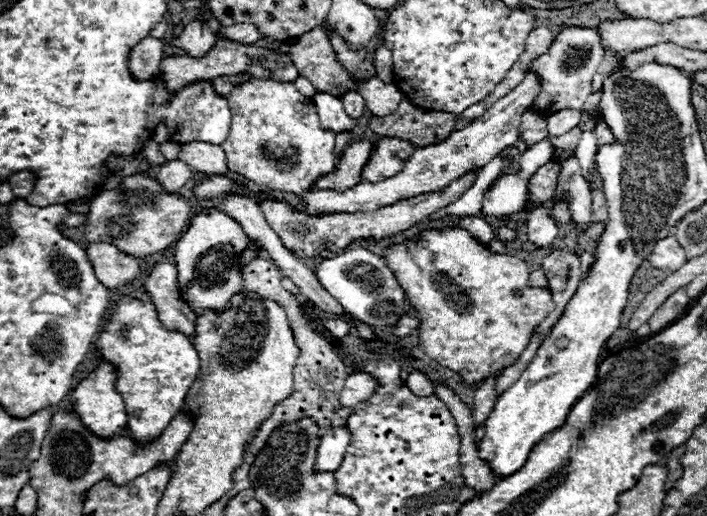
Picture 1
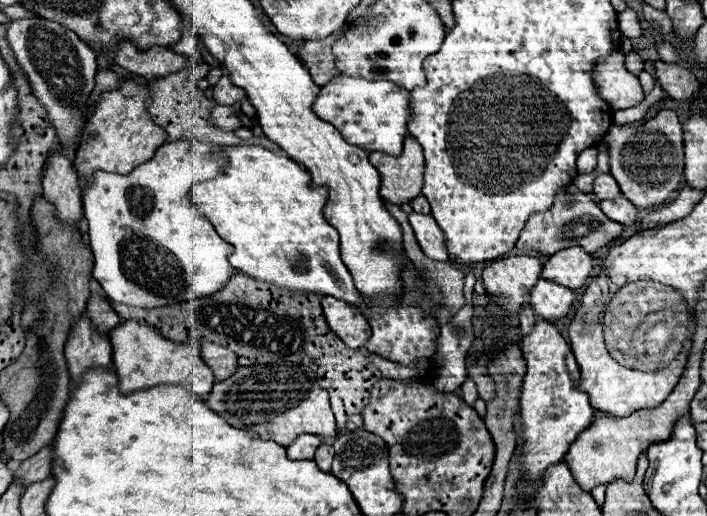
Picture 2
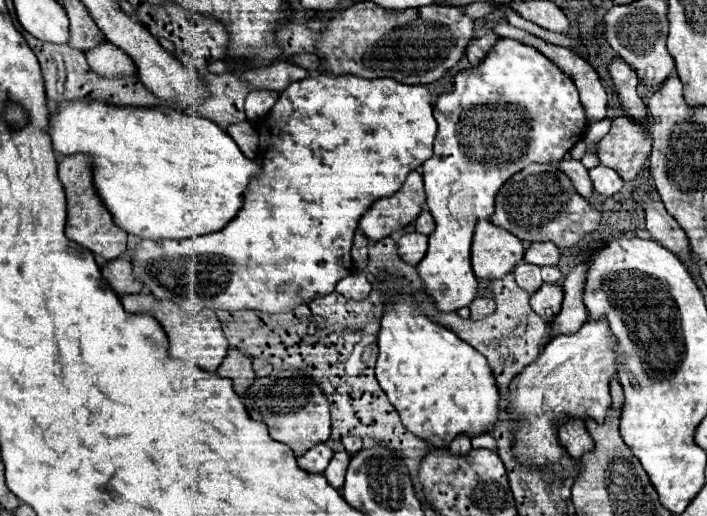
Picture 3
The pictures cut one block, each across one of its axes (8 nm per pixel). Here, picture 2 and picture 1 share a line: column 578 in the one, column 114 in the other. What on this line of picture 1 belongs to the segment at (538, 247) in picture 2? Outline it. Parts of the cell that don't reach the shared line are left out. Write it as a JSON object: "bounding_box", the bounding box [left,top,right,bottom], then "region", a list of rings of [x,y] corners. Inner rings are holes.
{"bounding_box":[84,174,190,256],"region":[[[136,174],[122,178],[116,190],[102,192],[90,202],[88,220],[84,224],[84,236],[88,242],[106,242],[116,246],[128,256],[148,256],[164,250],[170,242],[176,242],[190,220],[190,206],[186,198],[178,194],[164,194],[162,186],[148,174]]]}

